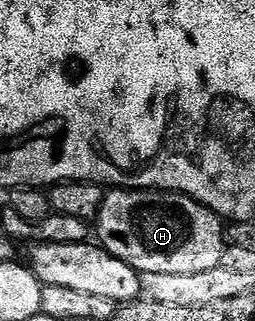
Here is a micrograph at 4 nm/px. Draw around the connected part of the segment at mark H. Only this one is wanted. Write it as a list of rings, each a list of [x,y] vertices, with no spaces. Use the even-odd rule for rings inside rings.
[[[147,188],[106,191],[95,221],[95,236],[101,247],[115,254],[115,258],[127,262],[127,266],[137,272],[147,274],[200,274],[203,270],[215,270],[215,266],[221,264],[221,255],[227,246],[223,220],[217,213],[182,192],[159,192]]]

